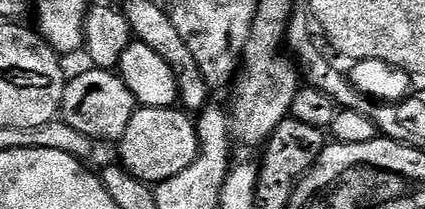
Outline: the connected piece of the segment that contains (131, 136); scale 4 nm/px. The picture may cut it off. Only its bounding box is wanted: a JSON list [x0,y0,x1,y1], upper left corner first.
[119,106,200,184]

